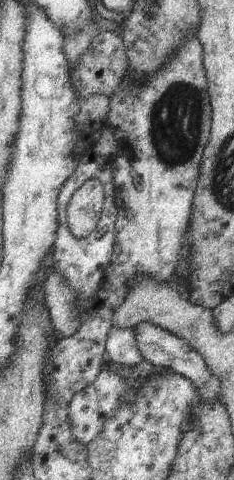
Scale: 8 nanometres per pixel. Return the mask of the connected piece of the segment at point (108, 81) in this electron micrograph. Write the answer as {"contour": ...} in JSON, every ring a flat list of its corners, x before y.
{"contour":[[113,31,97,33,90,44,88,51,80,56,75,70,71,73,73,89,78,97,89,98,94,94,102,94,110,99,123,83,126,73,129,71,129,59,127,58,127,45,123,35]]}

